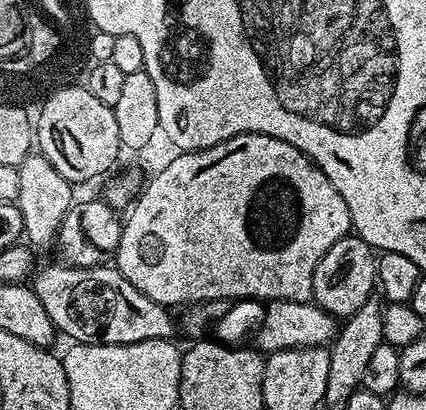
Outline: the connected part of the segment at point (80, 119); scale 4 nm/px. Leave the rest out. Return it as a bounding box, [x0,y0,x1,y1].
[33,90,121,184]

